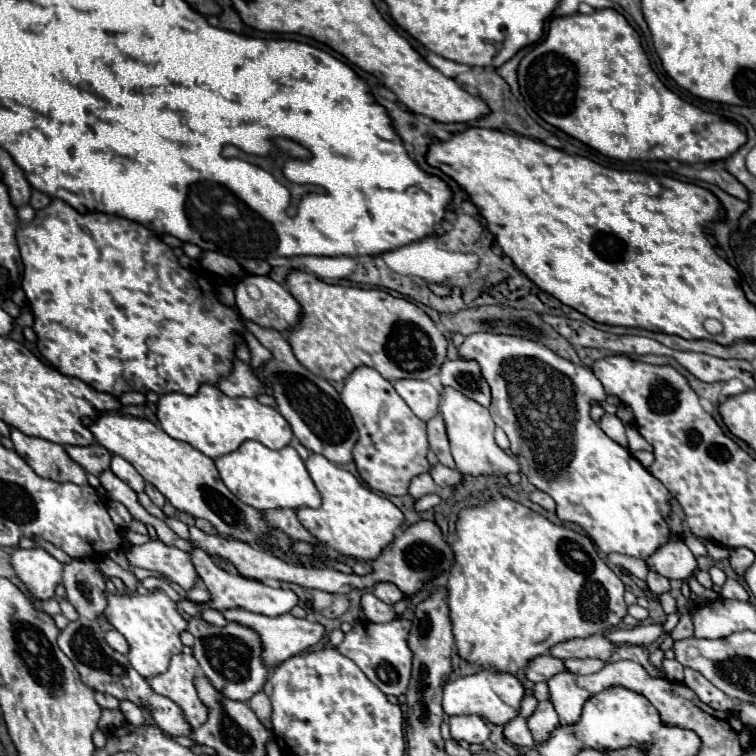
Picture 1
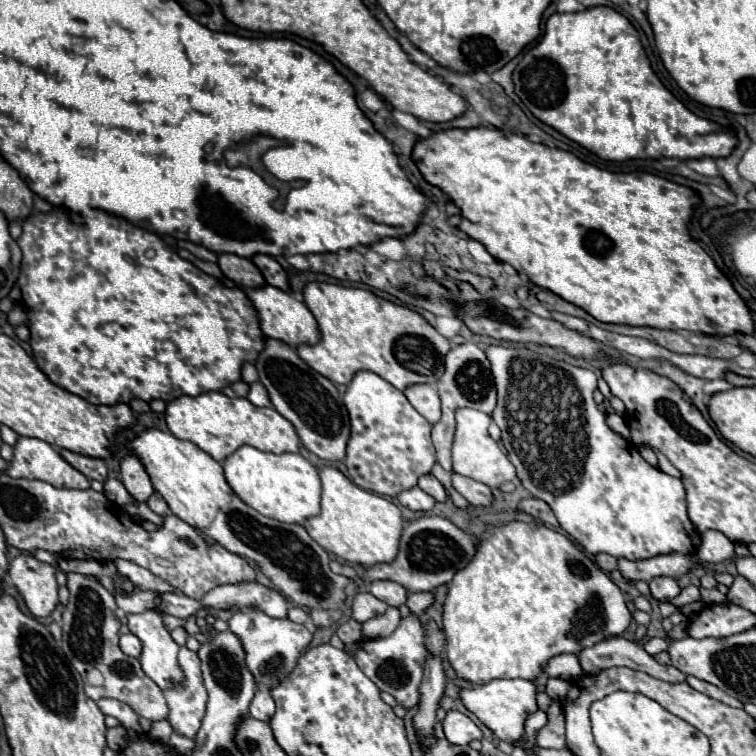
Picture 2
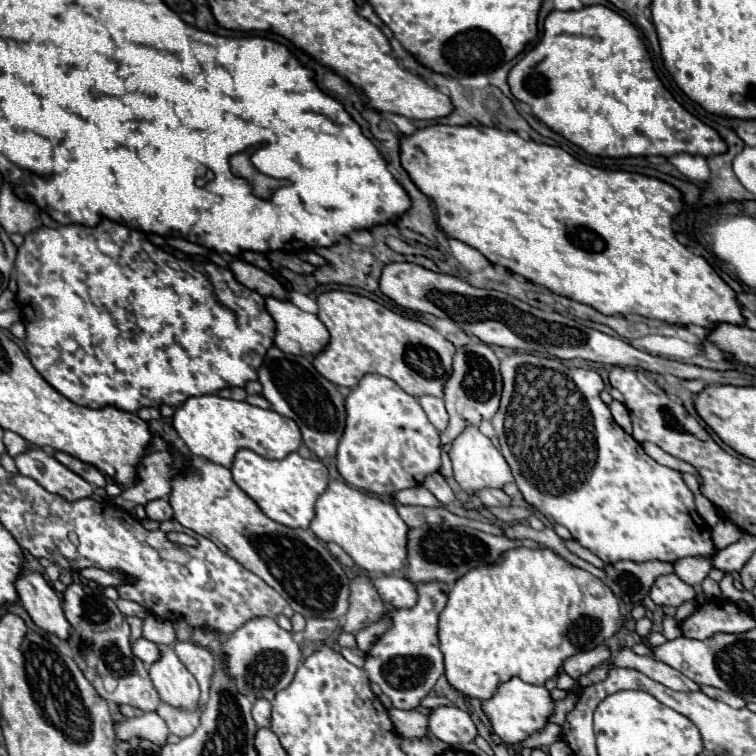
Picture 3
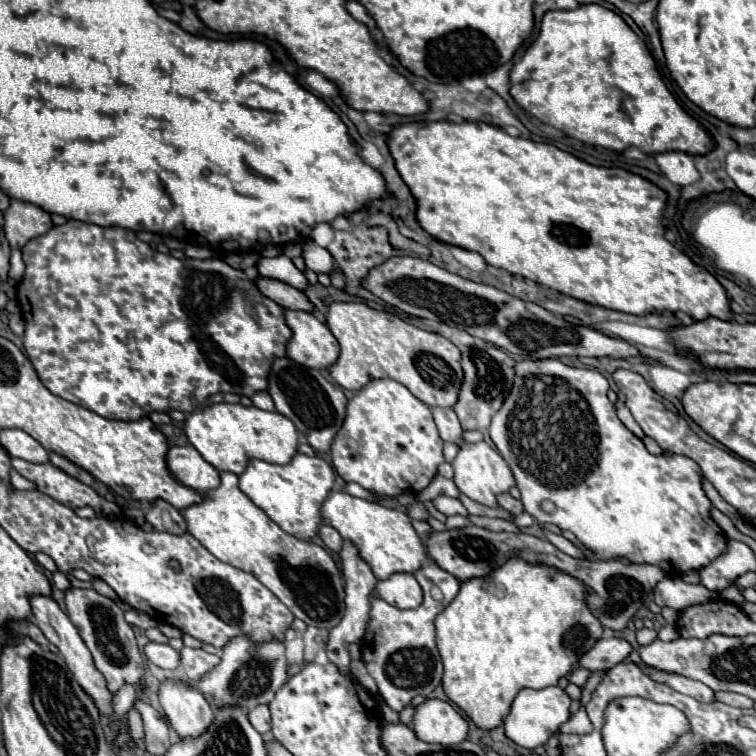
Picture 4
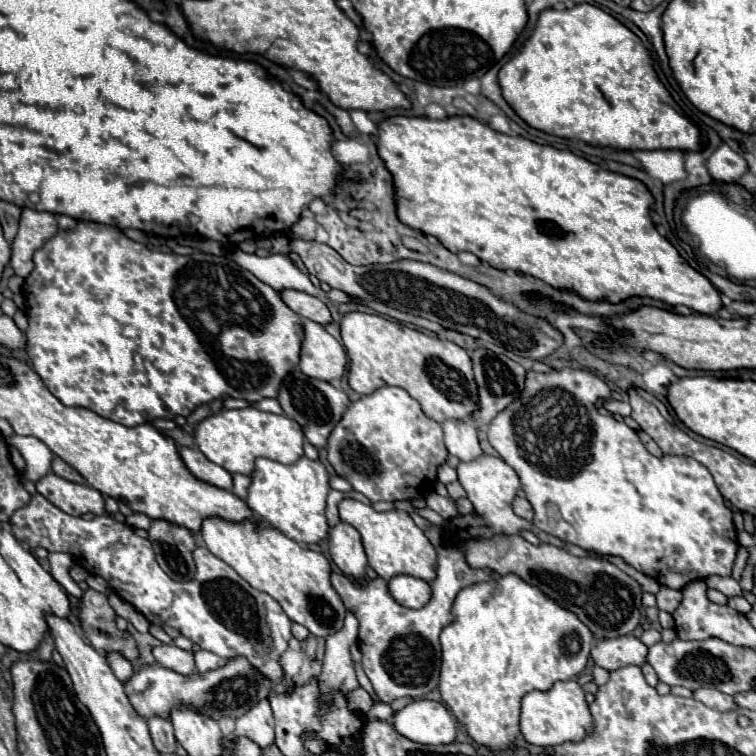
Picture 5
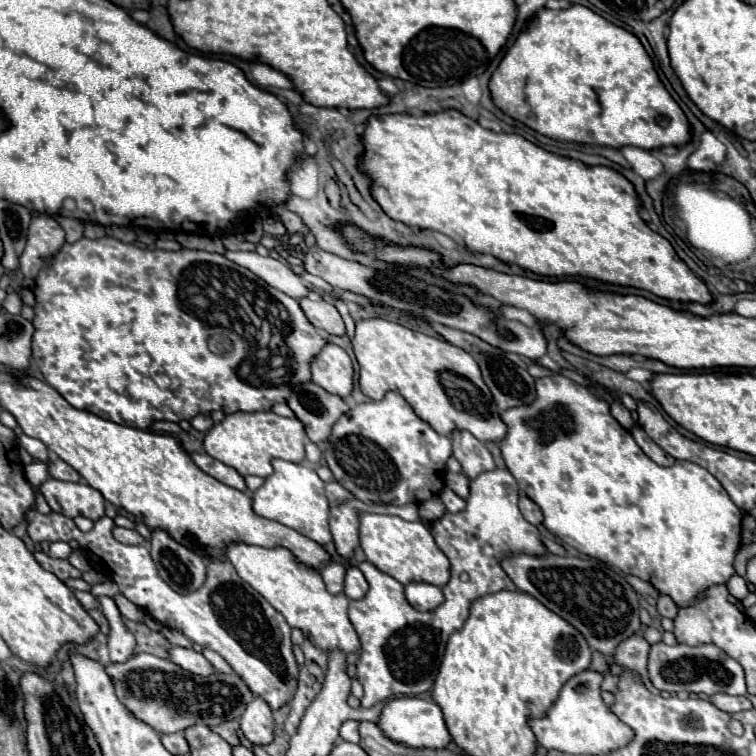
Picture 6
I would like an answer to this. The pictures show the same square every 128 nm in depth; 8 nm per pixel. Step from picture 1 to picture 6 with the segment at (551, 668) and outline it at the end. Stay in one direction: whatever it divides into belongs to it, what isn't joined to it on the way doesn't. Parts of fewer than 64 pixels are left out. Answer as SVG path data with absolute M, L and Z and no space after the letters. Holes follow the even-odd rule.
M634 634L616 646L616 650L612 654L612 662L618 666L636 670L642 678L646 678L646 674L648 674L648 670L646 670L648 652L650 652L650 644L644 640L644 636Z

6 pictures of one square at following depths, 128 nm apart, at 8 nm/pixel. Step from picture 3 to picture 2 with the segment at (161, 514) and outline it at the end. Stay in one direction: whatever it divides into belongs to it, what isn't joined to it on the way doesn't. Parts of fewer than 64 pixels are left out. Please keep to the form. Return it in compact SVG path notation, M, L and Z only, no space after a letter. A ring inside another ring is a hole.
M154 492L154 494L148 498L148 506L150 506L150 510L154 510L156 514L162 514L162 516L168 514L168 504L166 504L166 500L164 500L158 492Z

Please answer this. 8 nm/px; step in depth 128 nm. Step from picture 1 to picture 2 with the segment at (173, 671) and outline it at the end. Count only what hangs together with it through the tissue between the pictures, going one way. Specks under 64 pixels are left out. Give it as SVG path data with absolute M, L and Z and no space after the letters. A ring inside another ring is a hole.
M182 646L178 654L178 664L184 672L184 682L172 688L166 688L164 696L170 708L168 720L174 722L176 732L188 738L188 736L194 736L194 732L198 732L200 728L200 722L206 712L208 696L202 682L200 660L196 652Z

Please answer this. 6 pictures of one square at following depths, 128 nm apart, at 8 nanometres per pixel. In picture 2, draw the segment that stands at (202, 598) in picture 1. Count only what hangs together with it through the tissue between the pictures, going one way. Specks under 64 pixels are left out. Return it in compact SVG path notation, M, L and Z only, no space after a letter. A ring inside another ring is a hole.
M114 560L120 576L114 580L118 590L122 586L122 580L128 578L136 590L156 590L156 592L174 592L176 588L172 584L168 584L166 580L158 578L156 574L152 574L150 570L134 564L134 562L128 562L128 560Z

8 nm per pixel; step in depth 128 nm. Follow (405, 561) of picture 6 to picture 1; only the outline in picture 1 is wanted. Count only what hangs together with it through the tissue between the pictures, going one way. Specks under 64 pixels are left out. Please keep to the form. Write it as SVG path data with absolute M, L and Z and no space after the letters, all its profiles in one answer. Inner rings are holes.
M310 454L304 464L320 492L322 504L320 508L298 508L296 516L300 524L304 524L304 528L308 528L314 536L320 536L328 548L340 554L376 560L376 556L380 556L380 552L394 540L394 532L400 528L404 514L386 496L372 492L354 474L332 464L324 456Z

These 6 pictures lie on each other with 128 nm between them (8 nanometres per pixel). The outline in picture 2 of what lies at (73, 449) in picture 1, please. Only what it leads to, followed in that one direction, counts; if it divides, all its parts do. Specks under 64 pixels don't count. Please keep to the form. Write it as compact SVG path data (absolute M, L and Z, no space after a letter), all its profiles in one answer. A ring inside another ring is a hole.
M58 448L60 456L64 456L64 460L68 460L68 464L76 464L76 468L80 468L80 472L84 472L84 476L88 476L90 480L100 480L104 482L108 478L108 466L102 458L92 458L92 456L82 456L64 448Z

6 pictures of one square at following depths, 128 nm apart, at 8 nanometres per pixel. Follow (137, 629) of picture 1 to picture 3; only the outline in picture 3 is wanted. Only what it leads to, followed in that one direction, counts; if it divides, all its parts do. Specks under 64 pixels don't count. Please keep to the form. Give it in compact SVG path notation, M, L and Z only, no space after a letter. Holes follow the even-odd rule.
M174 648L160 650L160 658L150 666L150 678L164 702L178 708L194 708L198 704L196 678L178 660Z

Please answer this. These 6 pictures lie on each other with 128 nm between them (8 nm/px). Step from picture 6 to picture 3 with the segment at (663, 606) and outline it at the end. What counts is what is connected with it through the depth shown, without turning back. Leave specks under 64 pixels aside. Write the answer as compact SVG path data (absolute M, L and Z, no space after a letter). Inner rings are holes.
M666 574L656 578L652 590L650 590L650 598L654 600L654 604L658 606L680 606L686 600L694 600L696 592L690 584L682 582L676 574Z

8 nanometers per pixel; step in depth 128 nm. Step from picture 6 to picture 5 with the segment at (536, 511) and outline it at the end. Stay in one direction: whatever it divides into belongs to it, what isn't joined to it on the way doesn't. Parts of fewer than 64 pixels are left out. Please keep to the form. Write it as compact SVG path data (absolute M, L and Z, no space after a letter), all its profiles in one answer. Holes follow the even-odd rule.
M514 498L514 502L512 502L512 510L514 510L520 518L526 518L526 520L532 520L532 516L534 516L532 506L528 504L526 498Z

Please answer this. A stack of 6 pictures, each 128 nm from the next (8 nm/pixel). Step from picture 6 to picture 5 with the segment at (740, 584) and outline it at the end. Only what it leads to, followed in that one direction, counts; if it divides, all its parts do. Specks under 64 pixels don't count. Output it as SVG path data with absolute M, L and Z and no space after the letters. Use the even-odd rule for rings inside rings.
M706 576L704 582L706 582L708 588L714 588L728 598L734 598L734 596L742 594L742 588L740 588L738 580L734 580L732 576Z

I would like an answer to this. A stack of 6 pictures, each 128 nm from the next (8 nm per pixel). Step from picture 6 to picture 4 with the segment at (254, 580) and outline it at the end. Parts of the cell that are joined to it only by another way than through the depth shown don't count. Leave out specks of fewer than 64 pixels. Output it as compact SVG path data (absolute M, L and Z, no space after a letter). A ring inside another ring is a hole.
M220 472L220 486L206 490L202 502L182 510L182 516L186 520L188 532L194 538L198 538L216 558L244 572L254 574L268 590L272 590L290 608L290 612L296 618L318 628L334 628L340 622L340 614L344 614L344 578L332 556L326 552L326 548L284 532L272 520L262 520L264 512L238 488L236 474Z

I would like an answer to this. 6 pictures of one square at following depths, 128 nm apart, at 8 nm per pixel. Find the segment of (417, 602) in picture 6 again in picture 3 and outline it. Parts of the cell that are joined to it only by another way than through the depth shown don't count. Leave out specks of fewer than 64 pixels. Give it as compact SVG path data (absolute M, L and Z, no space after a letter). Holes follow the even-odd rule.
M400 574L378 576L372 584L380 598L394 608L412 608L412 604L416 604L416 586L408 584L408 580Z

